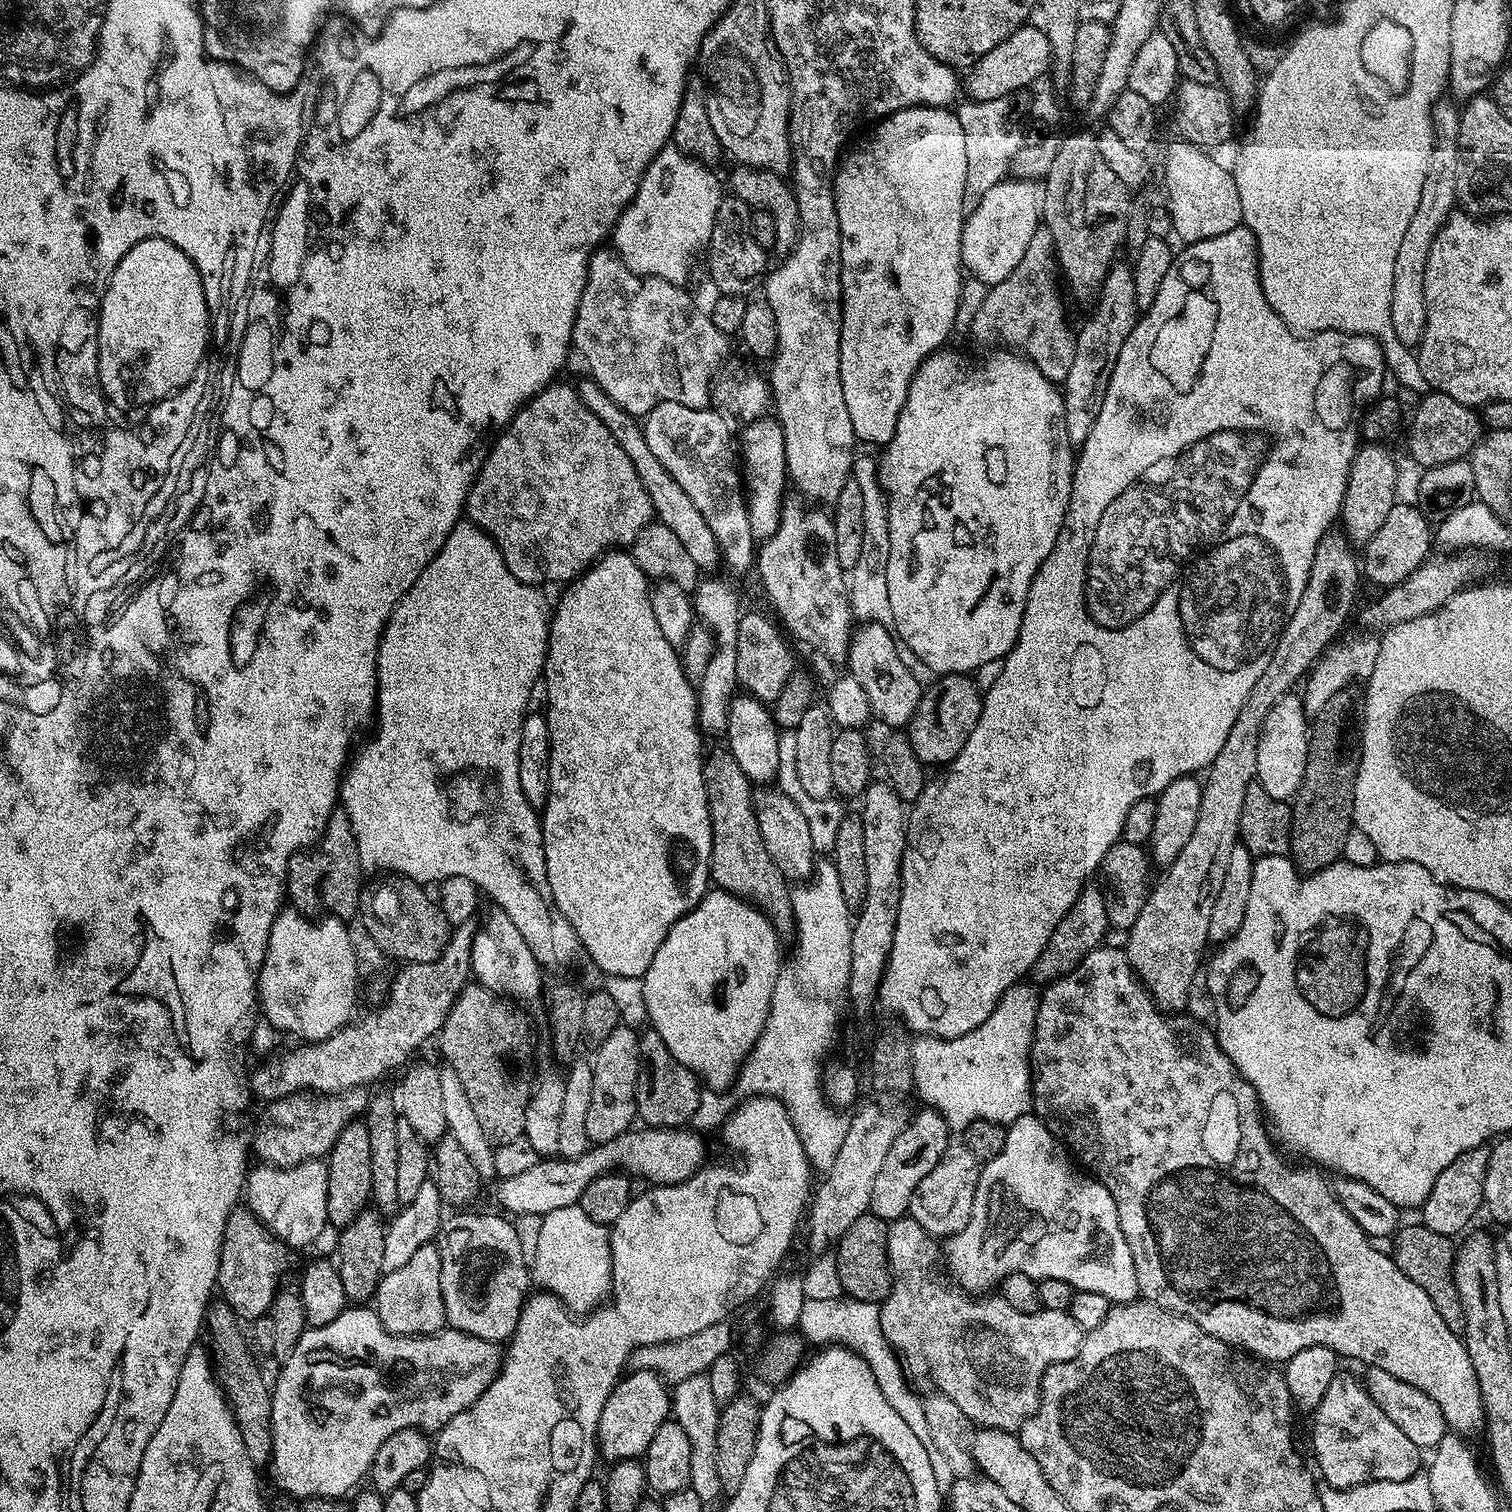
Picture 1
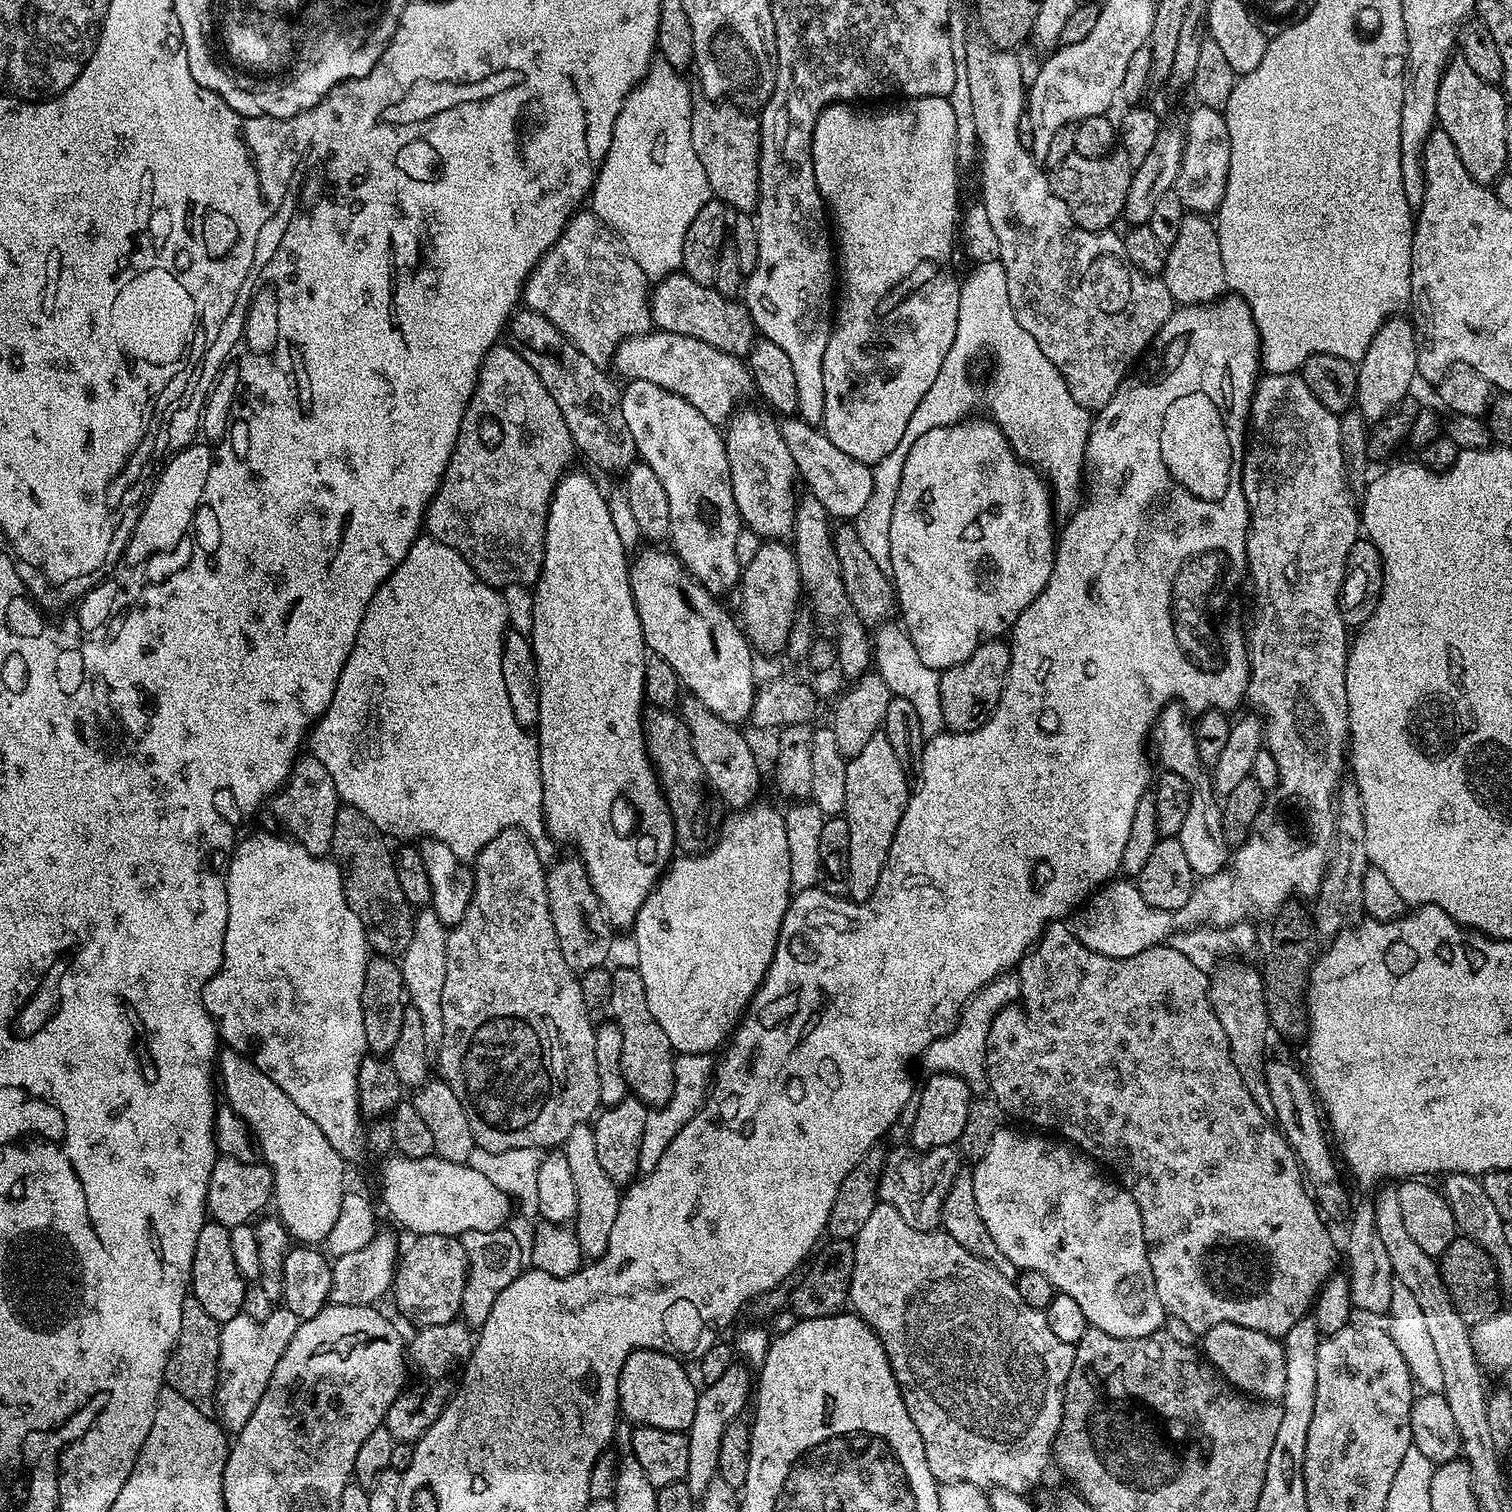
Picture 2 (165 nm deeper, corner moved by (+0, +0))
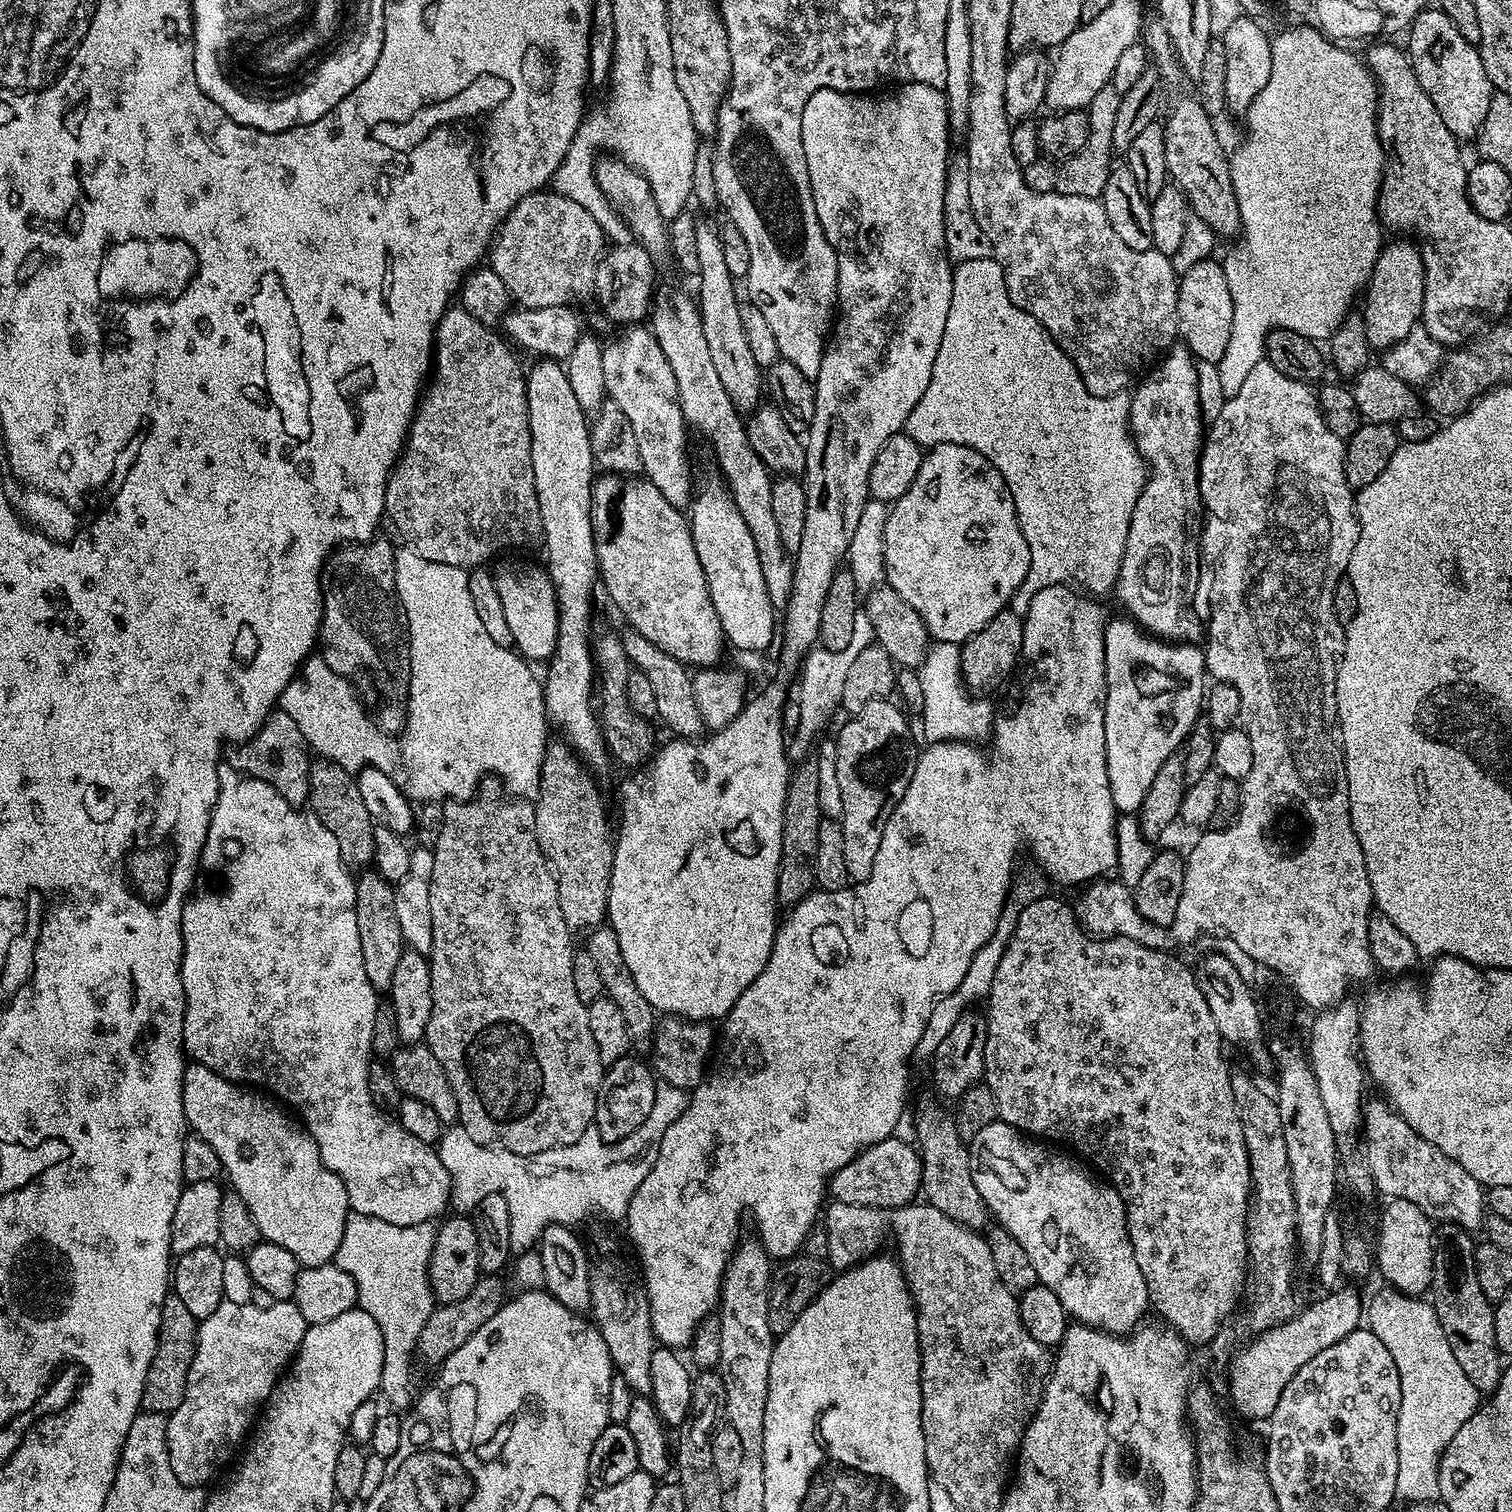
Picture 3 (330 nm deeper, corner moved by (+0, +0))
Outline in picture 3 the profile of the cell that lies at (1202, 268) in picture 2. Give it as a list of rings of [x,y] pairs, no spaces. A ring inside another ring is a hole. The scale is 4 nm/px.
[[[1209,258],[1198,262],[1198,266],[1190,266],[1190,270],[1186,270],[1179,277],[1178,318],[1178,336],[1183,347],[1187,348],[1197,361],[1219,365],[1220,359],[1226,354],[1226,346],[1230,346],[1230,326],[1234,326],[1234,302],[1230,298],[1230,286],[1226,286],[1224,265],[1219,259]]]

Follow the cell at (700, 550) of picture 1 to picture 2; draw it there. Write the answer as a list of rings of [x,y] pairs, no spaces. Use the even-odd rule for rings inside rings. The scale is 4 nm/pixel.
[[[529,308],[514,312],[509,320],[509,334],[513,348],[533,366],[538,378],[554,398],[555,405],[562,411],[575,449],[602,470],[627,471],[629,465],[637,461],[638,453],[633,436],[623,426],[619,385],[616,386],[601,365],[582,354],[540,312]]]

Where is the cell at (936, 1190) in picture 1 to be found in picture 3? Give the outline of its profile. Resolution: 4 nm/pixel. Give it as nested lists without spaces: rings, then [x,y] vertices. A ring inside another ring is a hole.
[[[893,1134],[888,1139],[859,1152],[842,1170],[832,1173],[826,1188],[837,1204],[857,1204],[867,1208],[891,1210],[904,1208],[921,1195],[922,1162],[920,1153],[911,1143]]]

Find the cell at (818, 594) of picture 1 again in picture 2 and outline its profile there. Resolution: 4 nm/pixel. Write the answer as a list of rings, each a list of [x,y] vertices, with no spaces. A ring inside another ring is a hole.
[[[741,407],[727,421],[724,445],[730,462],[730,478],[734,502],[740,511],[741,521],[760,538],[778,540],[791,537],[796,521],[798,473],[790,449],[780,433],[775,415],[767,416],[756,408]]]

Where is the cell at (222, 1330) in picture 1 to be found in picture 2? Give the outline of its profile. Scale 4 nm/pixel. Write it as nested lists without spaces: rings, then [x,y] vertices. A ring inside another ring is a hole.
[[[187,1299],[182,1306],[182,1330],[178,1330],[176,1349],[170,1354],[164,1371],[167,1387],[173,1388],[182,1398],[193,1404],[203,1405],[203,1400],[211,1401],[216,1391],[218,1365],[220,1363],[220,1329],[202,1306],[194,1299]]]

